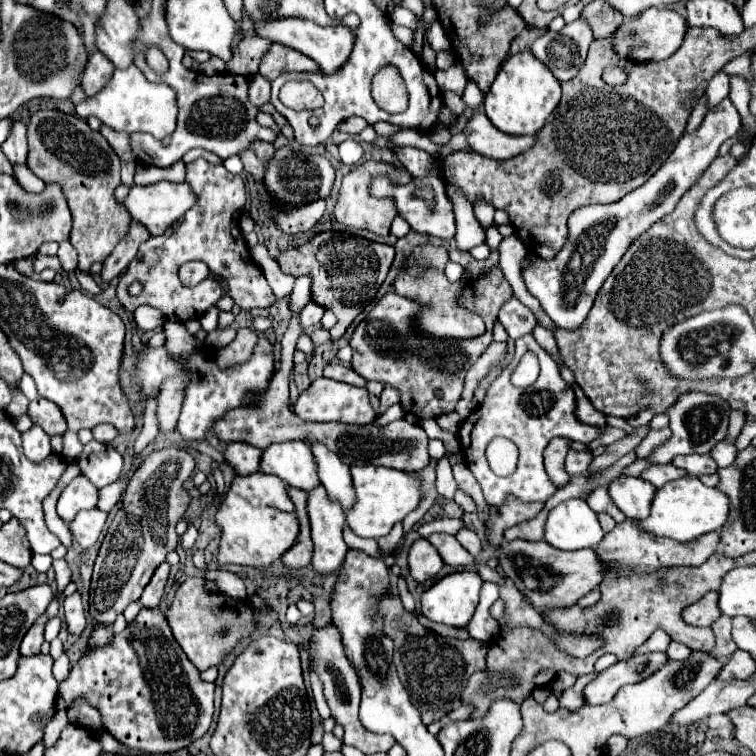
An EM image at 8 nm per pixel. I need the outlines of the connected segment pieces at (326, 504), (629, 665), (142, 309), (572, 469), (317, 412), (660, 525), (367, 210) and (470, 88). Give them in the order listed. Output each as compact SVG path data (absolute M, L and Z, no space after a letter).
M317 486L307 494L307 510L311 518L311 538L315 544L313 554L313 570L321 576L333 574L343 562L347 554L347 544L343 542L343 526L345 514L341 514L339 506L333 506L329 498L325 498L325 488Z
M663 652L655 654L643 654L643 656L633 656L629 660L621 660L601 672L591 684L585 686L583 690L583 700L589 706L597 704L607 704L613 700L617 690L625 684L635 684L645 680L653 670L659 670L667 662Z
M139 306L135 312L135 322L141 330L149 332L149 330L157 330L165 324L165 316L157 310L157 308L151 308L151 306Z
M571 450L567 454L567 458L565 458L565 472L569 476L587 474L591 460L593 460L593 454L591 452L575 452L575 450Z
M317 378L311 382L311 386L299 394L299 400L295 402L293 410L313 422L347 422L347 424L365 424L375 420L375 410L369 404L369 394L365 388L349 386L345 382L329 380L329 378Z
M683 476L657 490L649 518L639 520L637 524L641 524L643 530L649 530L657 536L689 542L689 540L695 540L697 536L721 530L727 522L727 516L729 516L729 498L725 498L721 490L705 486L699 478Z
M363 162L359 168L355 168L355 170L351 170L343 176L343 184L339 188L339 198L337 198L337 204L335 204L335 220L339 224L345 224L345 226L365 228L365 230L375 232L379 236L387 236L389 228L391 228L391 222L397 216L397 212L393 210L393 202L383 200L383 198L373 198L369 194L367 184L369 184L369 178L373 178L373 174L391 174L391 178L395 182L401 182L401 184L407 184L413 178L405 168L397 168L395 164Z
M469 82L469 84L467 84L467 88L465 88L465 92L463 92L463 100L465 100L465 104L467 104L469 108L481 110L483 94L481 94L481 90L477 88L477 84L473 84L473 82Z

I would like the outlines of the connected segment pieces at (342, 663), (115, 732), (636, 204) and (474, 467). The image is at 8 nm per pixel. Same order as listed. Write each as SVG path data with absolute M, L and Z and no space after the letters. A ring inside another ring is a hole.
M327 626L327 628L319 628L311 634L309 640L309 662L313 672L319 676L319 680L323 682L323 694L327 698L327 704L331 708L331 716L335 718L337 724L341 724L345 728L345 744L347 746L355 746L359 748L363 754L373 754L373 752L387 752L395 742L391 734L373 734L369 730L365 730L357 718L357 710L359 710L359 680L355 680L355 668L353 664L347 660L345 652L343 652L343 644L341 644L341 634L335 626Z
M145 608L107 646L95 646L83 654L71 668L71 674L59 682L59 694L67 708L77 698L83 698L101 712L105 730L111 736L127 748L153 754L189 746L209 730L213 720L213 690L215 684L201 680L197 666L173 638L163 612Z
M729 98L721 100L707 112L695 132L681 136L671 156L643 186L629 192L619 202L605 206L581 206L571 214L569 242L563 246L561 254L557 254L553 260L543 260L537 256L537 262L531 262L529 268L523 270L527 290L541 302L541 308L555 322L555 326L563 330L577 330L583 326L601 284L621 260L629 244L675 208L689 186L693 186L693 182L697 182L709 164L717 158L719 146L727 138L735 136L739 128L741 118L737 108Z
M527 334L525 338L519 338L515 342L513 360L509 364L505 364L505 368L501 368L499 376L489 384L485 400L483 400L483 404L479 408L479 416L477 416L471 432L469 432L469 418L463 420L463 424L459 428L459 444L461 444L463 452L465 452L463 458L465 458L467 466L469 466L469 470L473 472L473 476L477 478L487 504L489 506L503 506L509 496L519 498L521 502L547 502L547 498L551 498L559 490L551 482L551 478L547 478L547 474L543 474L543 450L545 450L545 446L549 444L551 438L565 436L565 438L589 444L599 434L601 434L599 428L587 426L587 424L577 420L573 388L563 382L563 378L559 374L559 366L537 344L533 334ZM527 350L531 350L539 358L541 372L539 372L539 378L529 388L515 388L509 382L509 376L511 376L515 364L521 360L521 356ZM493 436L509 438L519 448L517 470L507 478L499 478L497 474L493 474L493 470L487 464L485 448L487 448L487 444L489 444L489 440Z

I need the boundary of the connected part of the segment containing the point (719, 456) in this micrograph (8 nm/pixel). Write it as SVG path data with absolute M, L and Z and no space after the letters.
M719 442L719 444L717 444L717 446L713 446L713 450L709 452L709 456L717 462L717 466L719 466L719 468L731 466L731 464L733 464L735 454L737 454L735 444L727 444L727 442Z

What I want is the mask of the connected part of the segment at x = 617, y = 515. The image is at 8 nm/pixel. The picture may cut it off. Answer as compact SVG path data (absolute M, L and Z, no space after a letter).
M607 486L595 488L586 502L589 504L591 510L595 510L596 513L607 512L607 514L611 514L611 516L615 518L615 522L623 522L623 520L627 518L627 516L625 516L621 510L617 510L617 506L613 504L613 500L611 500L611 496L609 496L609 492L607 492Z

